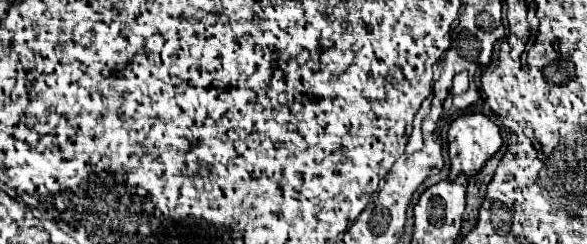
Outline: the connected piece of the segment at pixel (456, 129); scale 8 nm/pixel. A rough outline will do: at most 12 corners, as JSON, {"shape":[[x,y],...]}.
{"shape":[[476,110],[448,130],[450,178],[476,174],[500,130]]}

